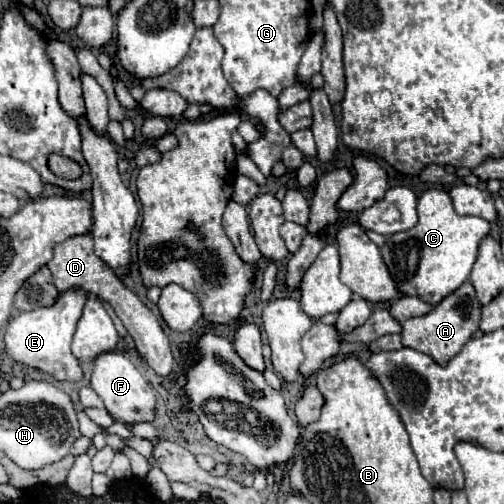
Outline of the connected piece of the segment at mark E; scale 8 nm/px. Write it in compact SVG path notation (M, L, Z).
M70 290L60 294L54 306L50 308L36 308L32 312L20 312L16 314L4 334L6 354L24 366L42 370L50 376L54 376L60 382L78 382L84 378L82 364L70 350L70 342L74 336L74 328L78 322L78 316L82 314L82 304L86 304L86 294L82 290Z

